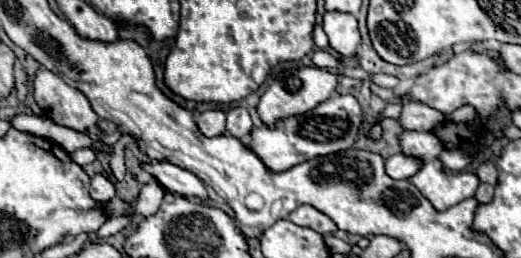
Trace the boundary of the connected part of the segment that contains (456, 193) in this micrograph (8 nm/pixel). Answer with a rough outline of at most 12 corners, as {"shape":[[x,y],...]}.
{"shape":[[402,129],[402,153],[420,161],[408,181],[444,211],[474,197],[480,181],[444,171],[434,133]]}

